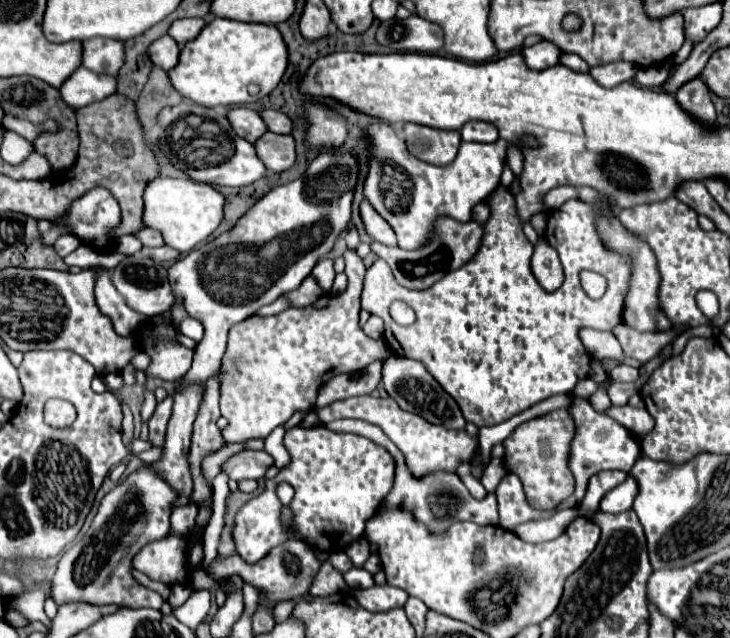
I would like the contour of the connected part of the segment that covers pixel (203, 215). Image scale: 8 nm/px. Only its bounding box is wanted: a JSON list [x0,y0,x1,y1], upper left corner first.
[142,177,224,253]

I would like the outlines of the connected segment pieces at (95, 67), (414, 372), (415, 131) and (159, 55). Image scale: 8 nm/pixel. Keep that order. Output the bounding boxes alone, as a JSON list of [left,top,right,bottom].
[[82,39,124,75],[382,355,466,431],[404,123,462,165],[148,35,180,71]]

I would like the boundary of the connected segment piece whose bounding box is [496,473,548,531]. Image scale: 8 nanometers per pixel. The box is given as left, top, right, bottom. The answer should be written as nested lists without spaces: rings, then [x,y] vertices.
[[[508,473],[498,483],[496,497],[498,497],[498,511],[500,511],[498,525],[502,529],[506,529],[506,531],[514,531],[518,525],[522,525],[526,521],[538,521],[538,519],[546,519],[548,517],[548,513],[534,511],[526,503],[522,483],[514,473]]]

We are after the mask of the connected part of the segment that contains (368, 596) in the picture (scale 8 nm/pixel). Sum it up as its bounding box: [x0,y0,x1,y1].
[354,585,410,611]

